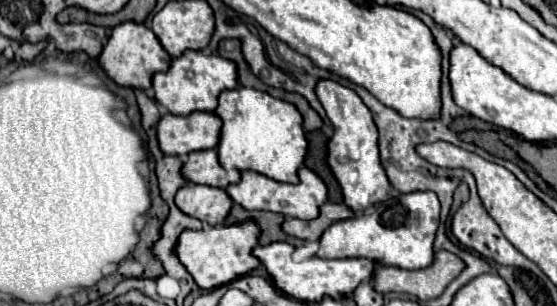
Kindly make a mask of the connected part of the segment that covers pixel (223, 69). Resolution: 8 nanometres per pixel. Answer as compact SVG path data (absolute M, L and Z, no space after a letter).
M186 50L182 56L174 58L170 64L170 70L158 72L152 78L152 90L158 104L162 104L170 114L188 116L192 112L204 110L214 112L216 110L216 98L222 90L230 90L238 86L236 78L236 64L216 56L216 54L202 54L196 50Z

